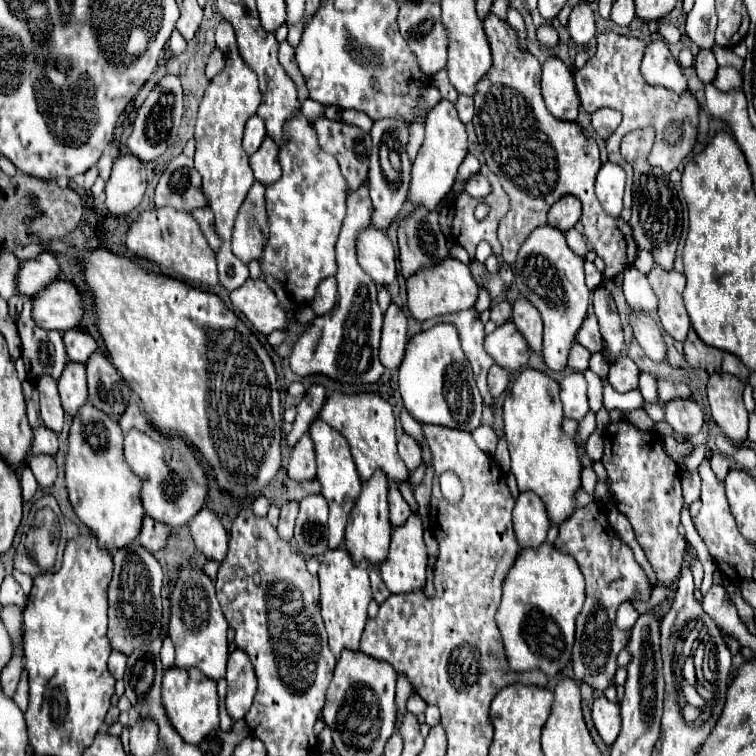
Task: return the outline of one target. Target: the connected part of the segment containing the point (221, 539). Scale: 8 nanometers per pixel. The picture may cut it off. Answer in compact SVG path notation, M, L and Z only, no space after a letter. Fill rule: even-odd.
M200 509L198 515L190 521L190 533L198 551L204 553L206 559L214 559L218 563L224 561L228 555L230 533L212 511Z

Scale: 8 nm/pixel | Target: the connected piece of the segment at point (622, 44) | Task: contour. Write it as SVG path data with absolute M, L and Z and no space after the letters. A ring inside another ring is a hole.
M604 31L596 37L596 55L586 61L586 65L578 71L574 71L576 89L582 101L582 107L588 113L594 113L600 107L612 107L622 113L620 127L610 135L606 141L608 159L616 165L622 165L626 171L626 185L623 197L624 208L632 207L633 167L626 163L620 155L620 141L626 133L636 129L654 129L654 147L650 151L650 165L662 167L666 173L676 169L686 155L692 151L696 141L696 123L698 123L698 103L690 91L674 93L668 89L642 89L642 75L640 75L640 61L646 49L646 43L642 39L618 35L614 31Z

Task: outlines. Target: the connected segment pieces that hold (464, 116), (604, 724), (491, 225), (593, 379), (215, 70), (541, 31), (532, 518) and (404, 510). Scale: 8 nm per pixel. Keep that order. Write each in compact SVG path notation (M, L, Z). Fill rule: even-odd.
M460 95L458 101L456 101L456 109L458 109L458 115L460 115L462 123L472 121L472 117L474 117L474 101L472 101L472 97Z
M598 697L592 705L592 719L598 735L610 747L620 733L620 705L608 701L606 697Z
M482 165L480 173L490 181L492 193L482 197L482 199L470 197L468 193L460 193L460 197L454 201L452 237L454 237L456 243L460 243L468 251L470 259L472 259L472 253L476 251L476 245L480 241L488 241L492 245L492 251L494 251L496 257L502 255L502 247L500 247L500 241L496 237L496 229L498 229L500 217L504 215L504 203L502 201L508 201L508 197L504 193L504 189L500 187L500 183L496 181L496 175L492 175L486 165ZM482 201L490 201L492 211L490 211L490 215L484 221L478 221L474 217L474 207L478 203L482 203Z
M590 369L584 373L586 377L586 383L588 383L588 403L590 403L590 409L594 413L600 411L602 407L602 395L604 395L604 379L596 373L592 373Z
M214 49L214 53L212 53L210 59L208 59L208 65L206 65L206 77L208 77L208 79L214 79L218 73L224 71L224 65L226 65L224 53L220 53L218 49Z
M540 25L538 27L538 39L540 39L542 45L546 45L550 49L558 45L558 33L556 33L556 29L552 25Z
M532 491L520 493L514 505L514 531L522 547L536 547L546 539L550 527L544 501Z
M390 483L388 503L390 503L390 521L392 521L392 525L400 525L400 521L406 521L412 515L410 505L406 503L406 499L402 497L400 489L394 483Z

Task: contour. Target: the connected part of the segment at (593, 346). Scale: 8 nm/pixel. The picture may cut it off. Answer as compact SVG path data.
M588 315L582 323L582 327L576 333L576 341L586 347L588 351L596 353L602 349L602 337L600 337L600 327L598 327L598 319L596 315Z

